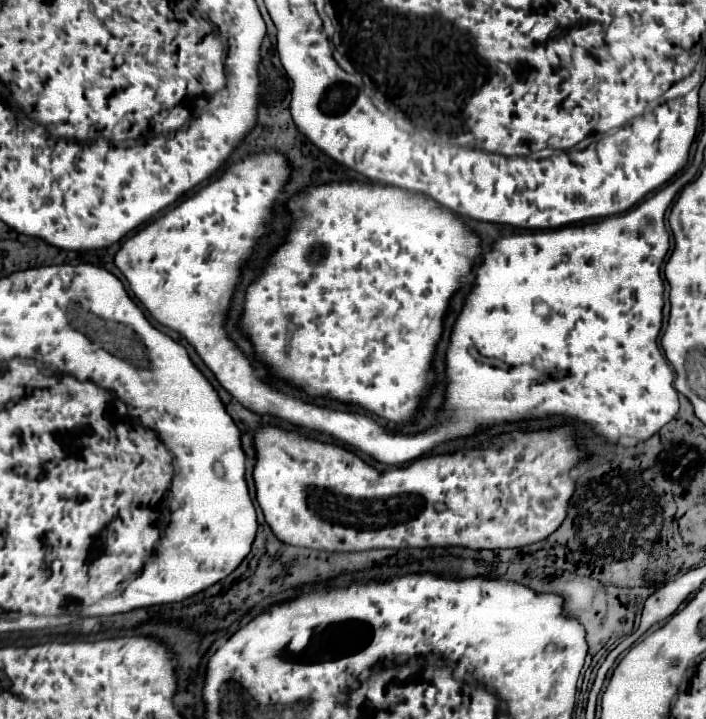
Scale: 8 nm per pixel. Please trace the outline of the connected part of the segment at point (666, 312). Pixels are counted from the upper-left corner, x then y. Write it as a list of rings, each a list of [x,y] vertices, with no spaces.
[[[666,259],[663,261],[662,263],[662,267],[661,267],[661,277],[663,279],[663,283],[664,283],[664,293],[663,293],[663,298],[664,298],[664,307],[663,307],[663,310],[662,310],[662,327],[661,327],[661,330],[660,330],[660,333],[659,333],[659,336],[658,336],[658,339],[661,339],[665,330],[666,330],[666,327],[667,327],[667,322],[669,320],[669,315],[670,315],[670,308],[671,308],[671,305],[670,305],[670,302],[669,302],[669,292],[670,292],[670,286],[664,276],[664,266],[666,264]]]

